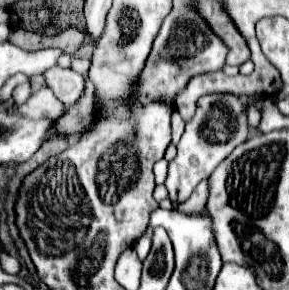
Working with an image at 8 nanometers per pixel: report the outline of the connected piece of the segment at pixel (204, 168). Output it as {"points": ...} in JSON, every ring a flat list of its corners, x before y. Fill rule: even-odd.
{"points":[[205,95,197,101,197,111,193,119,185,123,185,133,177,145,177,157,169,161,169,171,165,179,165,187,169,191,169,199,175,203,183,203,195,191,195,187,207,179,213,169,231,155,235,145,241,145,248,139,249,123,245,105,234,95]]}

